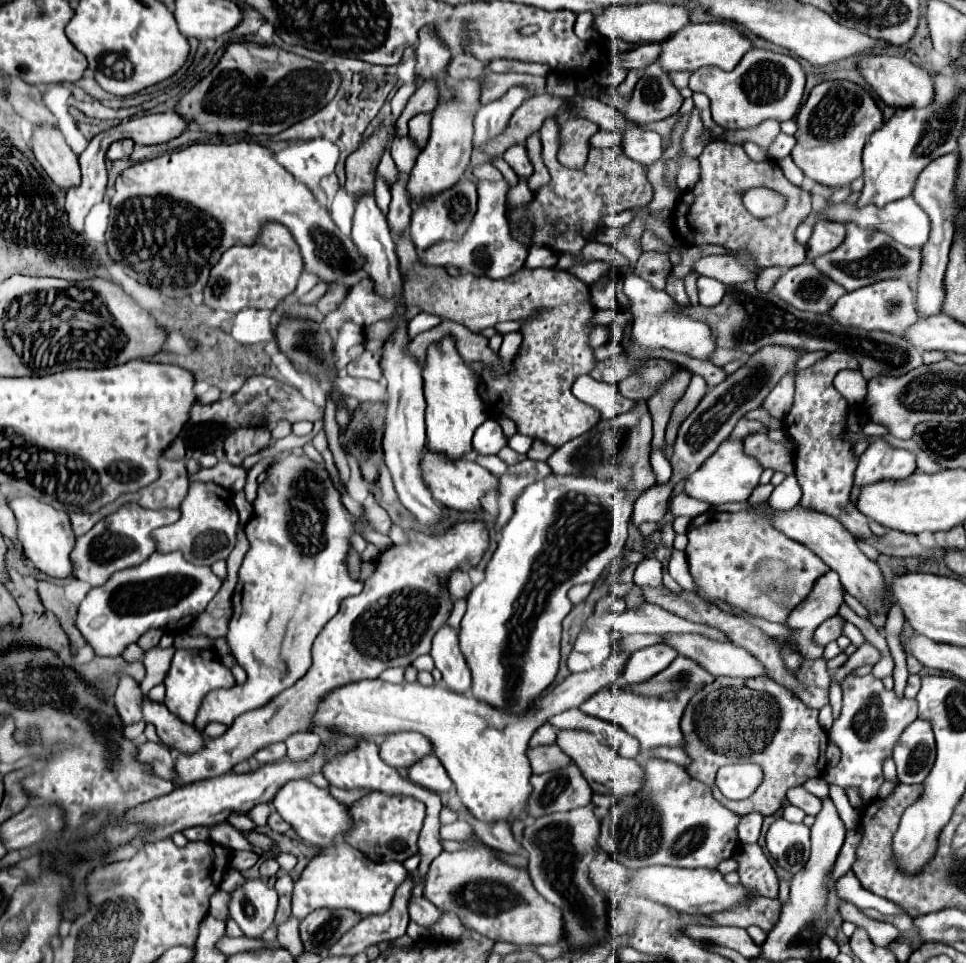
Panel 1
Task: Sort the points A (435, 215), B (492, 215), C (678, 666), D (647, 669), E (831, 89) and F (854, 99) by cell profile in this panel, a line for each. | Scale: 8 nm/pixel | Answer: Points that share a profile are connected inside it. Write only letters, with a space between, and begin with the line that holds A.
A
B
C
D
E F

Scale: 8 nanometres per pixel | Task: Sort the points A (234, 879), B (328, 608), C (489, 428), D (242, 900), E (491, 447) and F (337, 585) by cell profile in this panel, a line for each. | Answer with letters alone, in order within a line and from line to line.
A
B F
C E
D

